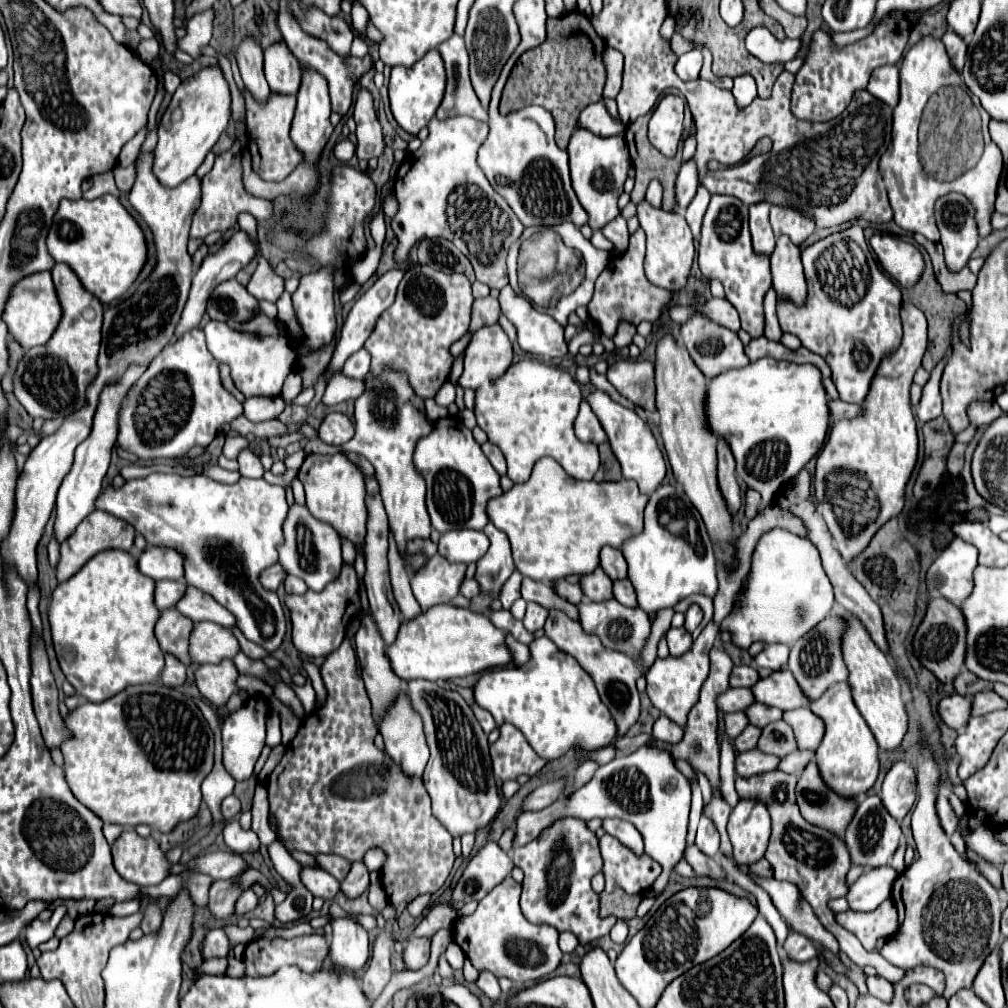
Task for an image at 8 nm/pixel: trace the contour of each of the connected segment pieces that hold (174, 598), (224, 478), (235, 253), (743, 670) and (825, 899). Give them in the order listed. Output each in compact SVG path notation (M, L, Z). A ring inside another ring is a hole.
M157 581L155 603L157 603L157 607L161 611L163 609L171 609L185 595L185 591L187 591L187 583L185 581Z
M219 465L217 467L211 467L211 469L205 469L203 475L215 479L215 481L221 481L221 483L237 483L239 481L239 471L227 471L227 469L221 469Z
M237 231L215 255L207 255L207 257L203 259L199 271L193 275L193 285L191 285L189 301L187 301L187 305L185 305L185 309L183 309L181 321L179 321L177 331L175 331L175 337L177 337L177 339L181 339L187 331L193 331L195 327L199 327L199 323L201 323L205 311L207 311L207 301L209 301L213 289L215 289L219 283L223 283L223 281L227 281L227 279L233 279L253 257L255 257L255 243L253 243L243 231Z
M733 667L731 671L731 687L753 687L759 681L759 673L753 667Z
M779 769L769 771L765 775L737 777L737 793L739 793L739 797L741 799L763 801L767 805L769 813L771 813L773 833L771 833L771 839L769 839L765 859L771 863L775 879L785 879L785 881L791 881L791 883L795 883L799 887L801 895L813 907L813 911L819 917L819 921L837 937L841 951L845 951L853 963L857 963L859 967L865 967L865 965L875 967L877 975L881 975L883 979L889 979L891 983L901 981L907 971L901 969L901 967L891 965L879 953L867 951L853 933L849 933L847 929L843 929L837 923L835 911L829 909L829 901L833 901L837 897L845 897L847 891L849 891L849 885L847 885L847 871L851 869L849 851L847 851L845 843L841 843L841 839L833 837L833 833L829 833L825 829L817 829L817 827L805 823L805 819L799 813L797 801L795 801L795 785L797 785L797 777L789 775L785 771L779 771Z

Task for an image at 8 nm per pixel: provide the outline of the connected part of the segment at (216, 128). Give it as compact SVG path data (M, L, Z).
M209 65L201 69L197 75L185 79L177 87L159 125L159 143L155 147L155 165L153 165L153 171L159 177L159 181L169 187L177 187L187 177L191 177L199 169L211 147L225 133L229 119L231 119L231 89L221 67Z

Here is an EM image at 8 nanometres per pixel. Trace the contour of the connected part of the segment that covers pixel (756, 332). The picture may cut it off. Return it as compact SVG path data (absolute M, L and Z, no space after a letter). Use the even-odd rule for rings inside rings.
M729 195L711 197L711 203L701 227L697 259L699 259L701 273L709 281L719 279L723 283L729 303L733 303L733 307L739 311L741 329L745 329L753 339L761 337L765 329L763 299L771 287L769 257L753 255L751 235L749 235L749 225L747 225L747 207L739 199L733 199Z

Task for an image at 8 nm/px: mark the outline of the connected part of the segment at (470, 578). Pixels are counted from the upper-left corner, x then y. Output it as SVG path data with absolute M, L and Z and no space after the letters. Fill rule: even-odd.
M467 569L465 583L463 583L463 587L461 587L461 595L469 597L469 599L473 599L473 597L477 597L479 593L481 593L481 587L479 587L479 583L477 583L477 579L475 579L473 571L471 571L471 569Z

